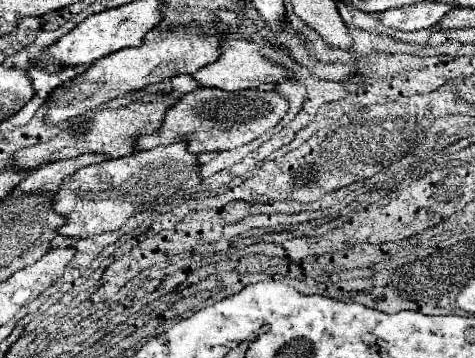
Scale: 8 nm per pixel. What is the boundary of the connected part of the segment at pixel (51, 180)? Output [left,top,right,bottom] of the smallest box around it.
[16,153,106,193]

